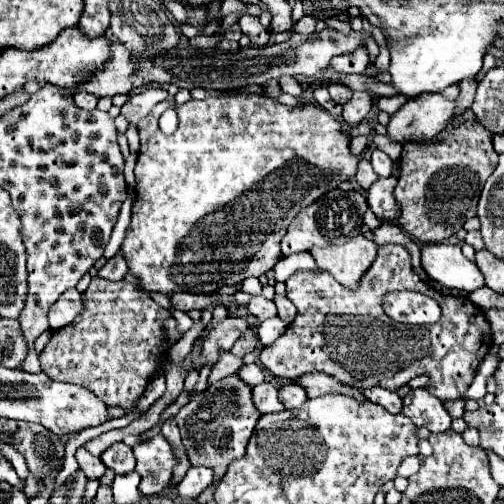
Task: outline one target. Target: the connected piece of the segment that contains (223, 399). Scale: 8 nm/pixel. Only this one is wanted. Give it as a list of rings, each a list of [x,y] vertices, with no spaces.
[[[238,375],[224,377],[210,385],[206,391],[192,395],[188,405],[184,405],[176,415],[190,463],[212,467],[214,479],[222,479],[226,467],[246,453],[248,439],[260,415],[262,413],[256,411],[256,405],[252,403],[252,387],[246,385]]]

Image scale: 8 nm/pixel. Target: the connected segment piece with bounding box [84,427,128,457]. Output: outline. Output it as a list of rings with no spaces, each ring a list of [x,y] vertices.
[[[126,427],[124,429],[114,429],[114,431],[108,431],[108,433],[102,433],[100,437],[96,437],[96,439],[92,439],[92,441],[88,441],[84,447],[92,453],[92,455],[96,455],[96,457],[100,457],[102,453],[104,453],[104,449],[108,447],[108,445],[114,445],[114,443],[118,443],[118,441],[122,441],[124,437],[128,435],[128,431],[126,431]]]

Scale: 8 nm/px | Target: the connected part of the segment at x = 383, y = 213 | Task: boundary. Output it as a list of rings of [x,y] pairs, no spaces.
[[[384,177],[378,179],[368,191],[366,191],[366,199],[368,199],[368,207],[372,209],[372,213],[380,219],[380,221],[396,221],[400,217],[396,199],[394,199],[394,187],[396,187],[396,177]]]

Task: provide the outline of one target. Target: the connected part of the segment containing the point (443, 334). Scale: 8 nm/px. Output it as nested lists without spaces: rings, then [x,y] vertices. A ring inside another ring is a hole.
[[[380,245],[378,257],[362,275],[360,287],[356,289],[344,287],[326,271],[296,271],[292,277],[288,277],[286,291],[288,299],[296,305],[298,315],[272,345],[262,349],[260,361],[268,371],[290,381],[298,381],[306,373],[320,371],[334,375],[340,383],[352,385],[356,389],[380,385],[384,389],[396,391],[412,377],[426,373],[430,377],[426,385],[428,391],[438,399],[450,401],[466,393],[480,361],[492,347],[490,323],[486,321],[486,315],[480,311],[480,307],[466,297],[442,295],[428,287],[412,271],[410,253],[402,245]],[[402,285],[438,301],[442,307],[442,319],[432,325],[394,323],[382,311],[382,297],[388,291],[400,291]],[[354,339],[360,343],[370,343],[366,349],[360,349],[360,357],[354,357],[356,349],[350,345]]]

